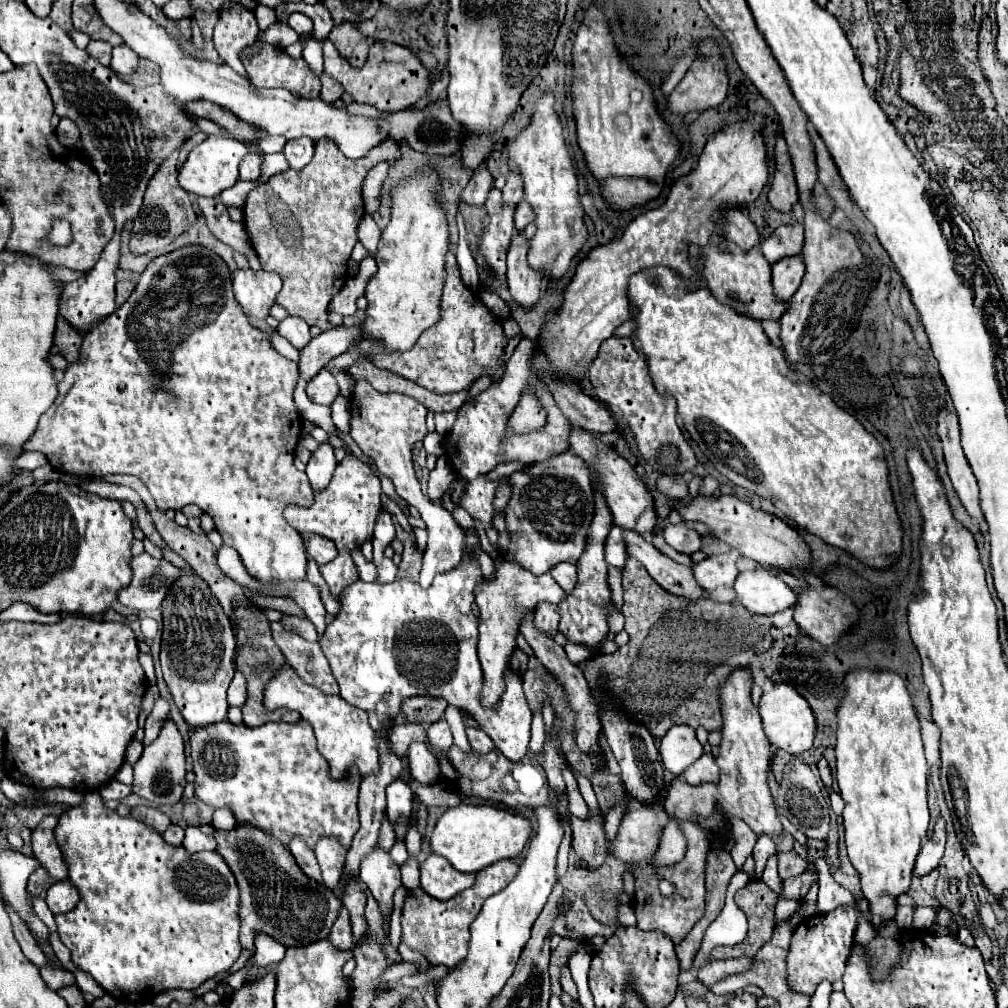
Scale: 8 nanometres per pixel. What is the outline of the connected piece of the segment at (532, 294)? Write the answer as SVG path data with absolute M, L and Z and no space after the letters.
M516 232L508 250L508 272L506 272L508 288L518 304L532 306L540 298L542 272L528 264L526 254L528 254L528 238L524 238L522 232Z

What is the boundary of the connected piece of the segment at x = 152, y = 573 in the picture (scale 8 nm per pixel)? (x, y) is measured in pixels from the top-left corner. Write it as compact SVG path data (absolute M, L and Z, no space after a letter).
M144 552L140 556L132 556L130 568L132 580L126 588L118 590L118 602L132 610L160 608L170 584L178 578L176 566Z

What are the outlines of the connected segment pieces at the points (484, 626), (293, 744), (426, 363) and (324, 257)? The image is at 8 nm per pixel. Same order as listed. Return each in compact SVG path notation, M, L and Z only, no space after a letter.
M502 482L496 490L494 496L494 520L492 520L492 528L498 532L498 542L496 542L496 552L498 558L494 558L494 576L490 580L482 580L476 586L476 604L480 608L480 622L478 622L478 660L484 672L484 688L480 692L480 704L484 708L494 708L498 710L498 702L504 694L504 672L510 666L510 658L512 652L516 648L516 638L520 634L520 624L522 620L536 610L536 606L540 602L554 602L558 604L566 592L562 588L558 588L558 584L554 582L554 578L550 574L532 574L528 570L524 570L518 562L508 560L508 528L506 528L506 520L504 520L504 508L506 502L512 496L512 486L508 482Z
M222 720L216 724L190 728L190 756L196 774L192 782L196 798L214 808L222 806L230 808L238 824L256 826L286 846L294 836L302 836L306 840L306 846L314 850L316 842L322 836L334 836L342 840L342 844L348 848L350 840L360 828L358 810L360 770L352 765L344 779L330 778L328 762L318 752L314 730L306 720L266 722L258 728Z
M452 252L446 254L446 284L440 310L442 318L432 328L422 332L412 350L386 352L378 342L370 340L362 342L362 350L378 368L396 372L402 378L412 380L418 386L438 394L468 390L482 376L490 376L492 382L502 380L506 372L506 364L502 364L502 354L508 342L502 328L502 320L492 314L482 304L482 300L462 282L456 256Z
M318 140L315 145L314 158L302 170L286 170L274 174L266 184L256 186L244 204L244 226L250 232L254 250L260 258L262 270L276 272L282 276L282 290L278 294L278 304L284 306L290 316L298 316L306 320L310 326L318 326L320 330L330 330L332 324L328 322L328 304L336 292L342 290L346 282L346 262L350 260L352 248L358 242L356 228L364 216L362 204L362 184L366 174L378 162L388 162L390 166L396 164L400 158L400 146L394 140L384 140L378 148L372 148L368 156L350 160L338 152L332 140Z

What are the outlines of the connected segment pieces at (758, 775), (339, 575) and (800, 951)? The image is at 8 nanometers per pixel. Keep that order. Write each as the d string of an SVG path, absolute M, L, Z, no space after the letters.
M736 668L730 674L730 678L722 684L722 688L718 688L718 700L720 700L722 718L724 718L720 754L716 758L716 764L720 768L720 782L702 784L702 786L690 786L684 778L676 778L672 782L672 788L664 802L664 808L672 816L672 820L664 830L654 864L670 866L682 860L686 852L686 838L682 836L682 830L678 828L676 820L698 822L696 814L710 816L712 812L716 812L716 804L720 804L726 812L740 816L754 830L756 836L766 834L776 838L782 834L782 824L776 816L774 800L768 788L768 760L770 760L768 738L762 730L758 708L752 704L750 690L752 690L752 672L748 668Z
M346 456L342 460L342 464L336 466L330 486L316 494L314 504L310 508L288 506L284 510L286 522L294 530L298 530L302 536L318 534L318 536L324 536L324 538L330 538L336 542L338 558L320 566L320 572L322 572L326 584L330 586L330 592L334 596L340 596L342 588L346 588L358 580L358 570L350 558L350 550L358 548L358 542L364 542L368 536L372 536L376 516L382 508L380 494L382 494L380 480L372 474L368 464L360 462L356 456Z
M850 906L836 908L826 914L816 914L812 918L806 918L802 924L792 934L792 944L790 952L786 956L786 980L792 992L812 996L816 986L822 980L836 982L842 978L846 960L852 950L852 940L854 940L854 930L856 930L856 910Z

